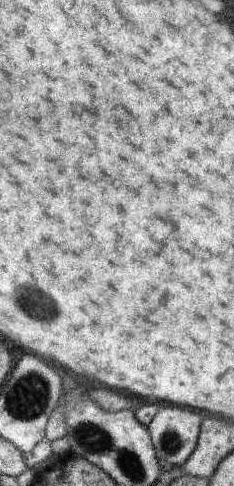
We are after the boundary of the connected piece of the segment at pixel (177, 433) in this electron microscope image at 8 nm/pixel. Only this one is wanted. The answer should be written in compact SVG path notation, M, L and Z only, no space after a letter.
M164 406L147 426L156 454L166 467L182 467L197 447L202 416L180 406Z

